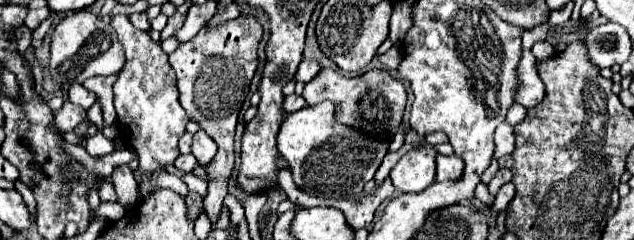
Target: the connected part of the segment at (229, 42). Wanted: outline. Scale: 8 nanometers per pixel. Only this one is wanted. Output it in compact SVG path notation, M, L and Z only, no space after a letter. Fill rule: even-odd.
M239 16L217 28L201 28L193 40L181 44L173 54L169 54L169 64L177 74L181 106L185 108L187 116L193 122L197 122L219 146L211 164L205 166L209 178L209 192L203 200L203 208L209 214L211 222L219 218L223 200L227 196L231 172L235 166L235 124L241 104L249 92L249 84L257 70L257 46L261 34L263 28L253 16Z

